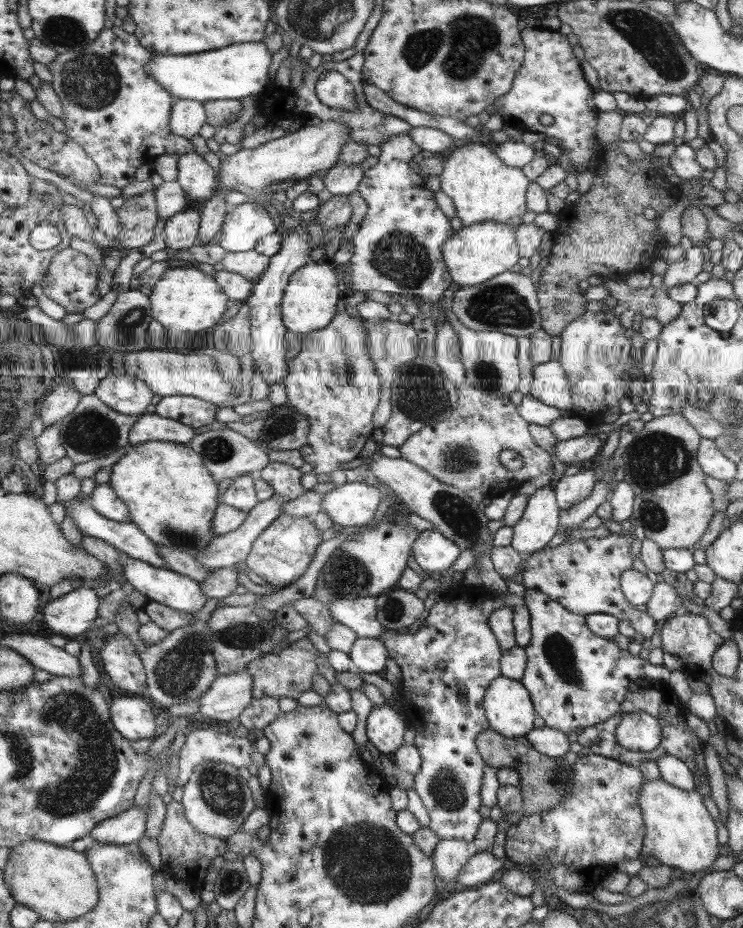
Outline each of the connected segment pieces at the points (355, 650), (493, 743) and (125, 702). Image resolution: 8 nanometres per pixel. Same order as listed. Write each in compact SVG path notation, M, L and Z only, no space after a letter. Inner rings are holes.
M357 638L347 657L354 669L367 674L382 674L388 659L387 651L375 638Z
M487 728L481 731L475 738L474 744L477 745L478 753L486 766L493 768L511 768L514 769L520 783L520 793L522 794L522 815L537 814L554 806L557 806L564 797L564 788L570 783L573 766L569 766L563 761L563 758L555 759L544 756L537 752L528 742L525 736L509 738L501 736L499 733Z
M140 696L116 698L110 705L112 720L118 731L129 740L155 736L155 718L149 704Z

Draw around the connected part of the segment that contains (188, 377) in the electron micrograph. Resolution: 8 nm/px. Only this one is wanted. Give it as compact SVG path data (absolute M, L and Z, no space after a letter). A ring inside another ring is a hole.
M147 348L140 351L124 353L124 368L127 374L133 374L151 389L155 396L192 396L220 407L222 402L235 399L235 392L225 383L212 357L204 354L181 353L177 350ZM231 394L234 394L233 397Z

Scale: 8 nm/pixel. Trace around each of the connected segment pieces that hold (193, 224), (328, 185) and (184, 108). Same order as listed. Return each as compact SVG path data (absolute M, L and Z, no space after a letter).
M189 208L173 214L163 224L163 231L161 232L167 248L177 251L189 250L189 248L197 244L199 222L200 215Z
M337 163L320 175L323 180L324 189L333 196L349 197L357 190L362 180L363 171L357 165L345 165Z
M179 98L173 100L170 108L170 131L189 140L205 123L205 113L201 102Z

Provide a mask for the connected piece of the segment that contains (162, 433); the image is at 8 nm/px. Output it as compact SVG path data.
M145 412L136 418L130 434L130 444L132 446L147 441L163 441L188 445L196 436L194 431L181 424L181 421Z

